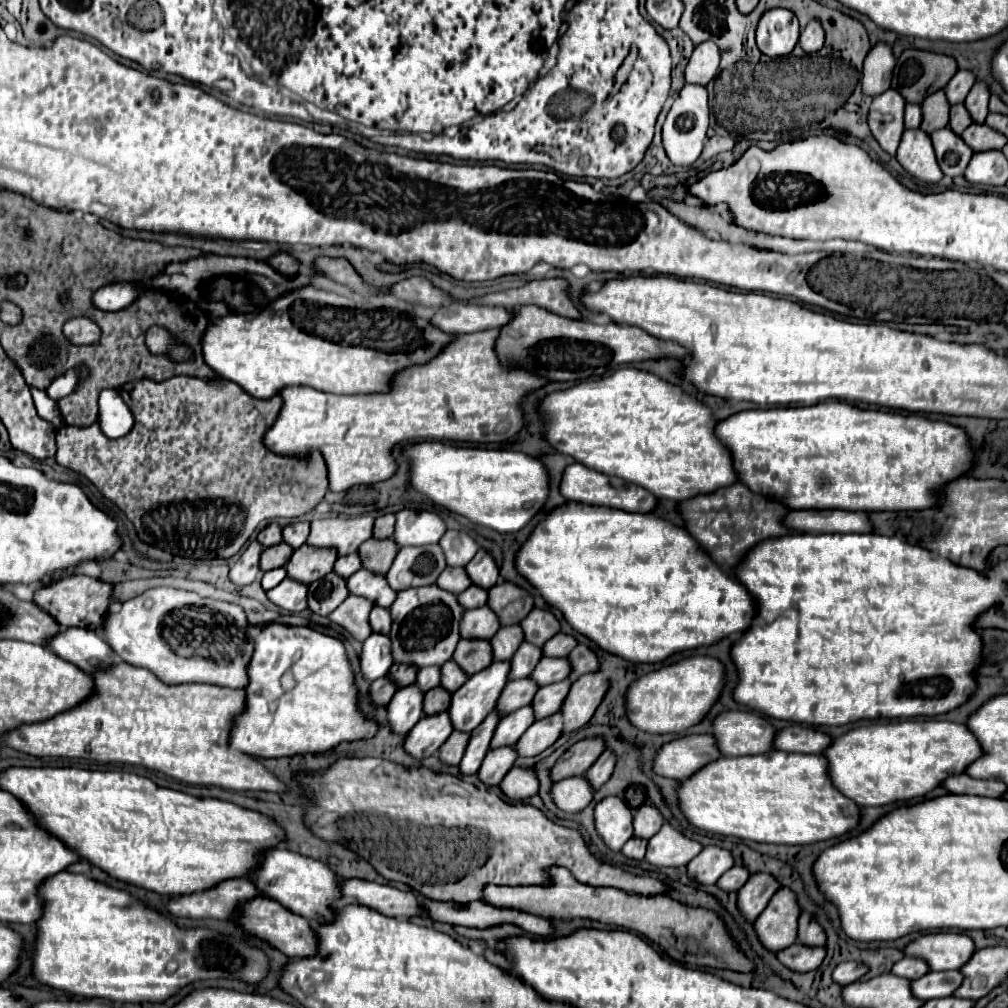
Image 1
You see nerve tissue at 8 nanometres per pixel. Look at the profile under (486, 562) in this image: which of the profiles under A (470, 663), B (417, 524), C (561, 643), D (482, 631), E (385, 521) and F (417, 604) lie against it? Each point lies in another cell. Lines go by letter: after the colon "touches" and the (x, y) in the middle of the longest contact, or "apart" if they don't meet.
A: apart
B: apart
C: apart
D: apart
E: apart
F: apart

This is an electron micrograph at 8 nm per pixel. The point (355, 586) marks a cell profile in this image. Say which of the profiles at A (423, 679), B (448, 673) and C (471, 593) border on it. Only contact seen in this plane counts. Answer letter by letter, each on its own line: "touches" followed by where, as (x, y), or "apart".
A: apart
B: apart
C: apart

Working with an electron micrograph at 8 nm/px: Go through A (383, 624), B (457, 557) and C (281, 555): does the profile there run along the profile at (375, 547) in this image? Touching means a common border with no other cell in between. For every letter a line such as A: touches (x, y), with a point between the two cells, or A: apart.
A: apart
B: apart
C: apart

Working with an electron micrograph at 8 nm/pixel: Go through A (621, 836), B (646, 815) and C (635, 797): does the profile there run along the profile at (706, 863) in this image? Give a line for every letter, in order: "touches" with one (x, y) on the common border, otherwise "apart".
A: apart
B: apart
C: apart

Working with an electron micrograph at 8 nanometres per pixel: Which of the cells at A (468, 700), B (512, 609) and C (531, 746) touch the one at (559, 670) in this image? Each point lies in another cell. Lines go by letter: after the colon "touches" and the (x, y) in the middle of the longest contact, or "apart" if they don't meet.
A: apart
B: apart
C: apart

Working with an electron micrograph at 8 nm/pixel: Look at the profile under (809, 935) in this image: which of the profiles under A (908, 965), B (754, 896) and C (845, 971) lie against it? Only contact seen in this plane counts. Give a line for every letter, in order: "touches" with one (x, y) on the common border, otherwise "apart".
A: apart
B: apart
C: apart

